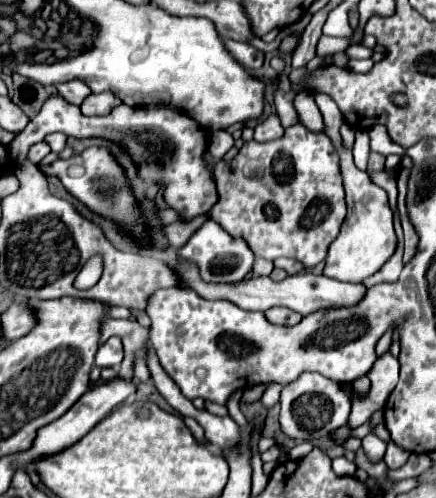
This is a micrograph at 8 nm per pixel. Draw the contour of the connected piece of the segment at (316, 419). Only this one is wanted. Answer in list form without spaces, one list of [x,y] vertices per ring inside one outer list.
[[[302,373],[296,381],[282,387],[282,395],[280,395],[282,431],[292,439],[320,443],[322,439],[328,439],[330,431],[334,431],[346,423],[354,397],[364,399],[366,395],[360,395],[354,389],[350,393],[342,385],[338,385],[332,379],[322,377],[320,373]]]

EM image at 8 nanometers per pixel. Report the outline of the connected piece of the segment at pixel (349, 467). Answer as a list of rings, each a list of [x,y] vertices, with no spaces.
[[[336,457],[336,459],[332,459],[332,469],[336,475],[354,475],[356,465],[352,461],[348,461],[346,457]]]

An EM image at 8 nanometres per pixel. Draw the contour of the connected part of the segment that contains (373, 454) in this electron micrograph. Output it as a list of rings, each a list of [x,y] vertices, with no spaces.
[[[368,433],[364,437],[364,451],[372,461],[380,461],[386,453],[386,443],[376,433]]]

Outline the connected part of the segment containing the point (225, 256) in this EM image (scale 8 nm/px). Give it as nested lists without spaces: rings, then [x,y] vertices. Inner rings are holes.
[[[212,219],[204,221],[194,231],[194,235],[188,239],[188,243],[178,249],[178,255],[180,255],[180,259],[188,259],[188,261],[198,263],[200,275],[208,283],[234,283],[234,281],[242,281],[252,271],[252,265],[254,265],[254,255],[252,255],[248,243],[244,243],[244,239],[230,237]]]

